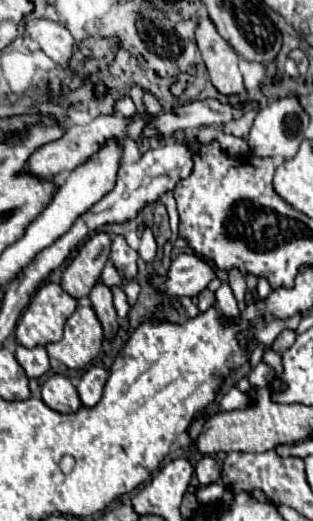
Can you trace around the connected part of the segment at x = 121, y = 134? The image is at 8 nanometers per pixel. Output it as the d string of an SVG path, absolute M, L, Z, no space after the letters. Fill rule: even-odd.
M101 114L85 126L71 126L61 140L55 140L55 142L41 146L29 158L25 170L31 174L37 174L41 178L51 180L60 187L71 174L71 170L75 170L77 166L83 166L83 162L87 162L87 158L91 158L91 154L95 154L95 150L101 150L107 140L115 138L115 142L119 142L119 146L125 146L125 142L129 140L129 134L127 134L129 124L131 122L127 122L127 118L119 118L119 114Z

